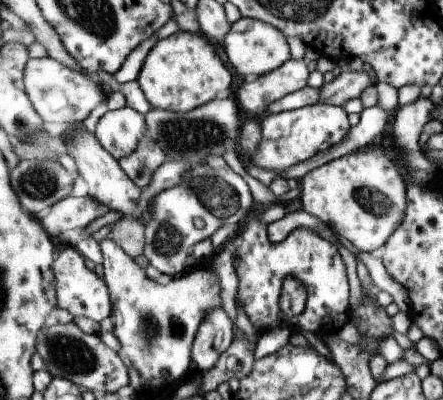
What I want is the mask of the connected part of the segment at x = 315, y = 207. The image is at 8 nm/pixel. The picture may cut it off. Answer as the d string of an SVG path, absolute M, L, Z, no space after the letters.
M375 143L304 173L298 183L302 210L332 227L358 252L378 254L407 209L405 182L392 159Z

